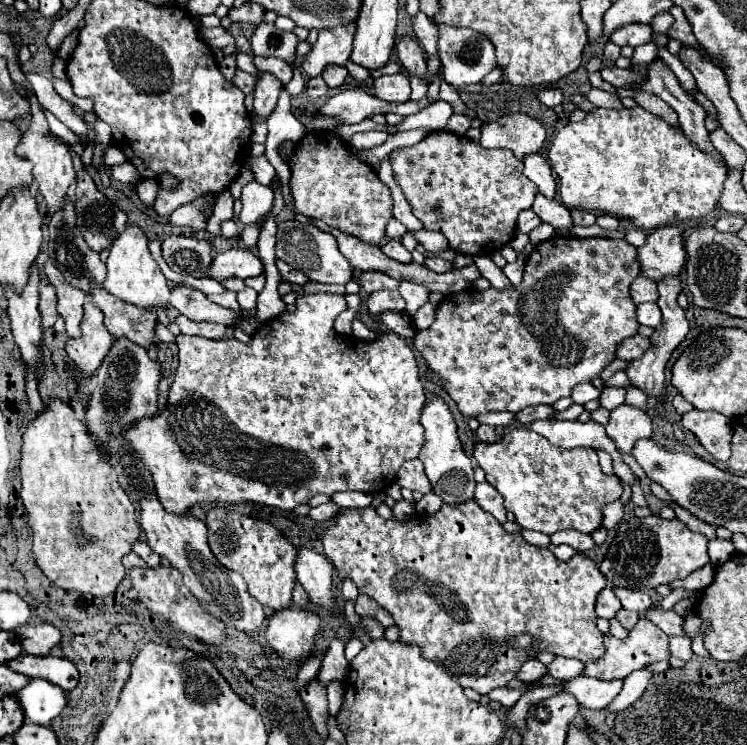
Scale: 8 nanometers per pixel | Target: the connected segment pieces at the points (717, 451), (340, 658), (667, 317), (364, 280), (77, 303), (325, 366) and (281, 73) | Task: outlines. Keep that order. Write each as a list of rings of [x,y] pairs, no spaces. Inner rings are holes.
[[[691,410],[681,416],[681,424],[691,430],[697,440],[709,450],[717,460],[729,460],[731,456],[731,418],[719,412]]]
[[[333,638],[329,642],[329,650],[327,650],[327,656],[321,664],[321,670],[317,674],[317,680],[327,686],[327,680],[331,678],[337,678],[337,682],[343,682],[345,676],[347,676],[347,668],[349,668],[349,662],[343,654],[345,650],[345,644],[339,642],[339,638]]]
[[[673,278],[673,282],[659,282],[659,300],[657,300],[657,304],[659,304],[659,308],[663,308],[663,322],[649,336],[651,346],[645,350],[645,354],[637,360],[631,360],[629,366],[625,368],[625,374],[629,376],[629,382],[635,388],[643,390],[647,396],[657,398],[657,396],[663,394],[663,390],[665,390],[665,386],[663,386],[663,382],[665,382],[665,376],[663,376],[665,364],[667,364],[671,352],[683,342],[683,338],[689,332],[689,322],[685,318],[685,310],[681,306],[677,306],[677,294],[679,292],[681,292],[681,278]]]
[[[369,270],[369,272],[361,272],[361,276],[359,276],[359,284],[363,286],[365,292],[371,294],[371,292],[385,290],[385,288],[389,288],[389,290],[397,290],[399,280],[395,280],[395,278],[387,276],[387,274],[383,274],[383,272]]]
[[[51,262],[45,264],[45,276],[57,290],[57,312],[65,318],[67,334],[77,336],[81,332],[79,324],[83,318],[83,304],[87,302],[87,296],[81,294],[81,290],[77,290],[75,286],[69,286],[69,282],[65,282],[63,274]]]
[[[299,294],[295,300],[295,312],[283,312],[279,318],[269,324],[261,324],[249,344],[243,344],[235,338],[231,340],[207,340],[201,336],[177,336],[179,346],[179,368],[175,372],[175,380],[169,392],[167,408],[153,416],[145,418],[137,426],[125,432],[125,440],[133,448],[133,452],[143,460],[145,470],[153,476],[155,492],[159,502],[165,506],[169,514],[187,514],[195,504],[201,502],[259,502],[265,506],[273,506],[279,510],[293,510],[299,504],[307,504],[307,500],[315,494],[333,496],[335,492],[357,490],[365,494],[381,494],[395,480],[397,470],[405,460],[413,460],[419,456],[423,430],[419,424],[419,414],[425,406],[425,392],[419,380],[419,368],[413,350],[407,346],[397,334],[383,334],[379,340],[363,342],[355,336],[341,336],[335,332],[335,318],[347,308],[343,294]]]
[[[253,56],[253,64],[257,66],[259,72],[269,72],[273,76],[277,76],[283,84],[287,84],[293,76],[293,68],[281,60],[281,58],[263,58],[263,56]]]

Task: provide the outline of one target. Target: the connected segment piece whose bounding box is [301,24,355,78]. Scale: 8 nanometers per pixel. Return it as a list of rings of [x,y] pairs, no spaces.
[[[347,26],[345,30],[327,30],[319,32],[317,42],[311,46],[311,50],[305,54],[301,68],[309,78],[321,76],[323,70],[331,64],[345,66],[349,62],[349,50],[353,48],[353,26]]]

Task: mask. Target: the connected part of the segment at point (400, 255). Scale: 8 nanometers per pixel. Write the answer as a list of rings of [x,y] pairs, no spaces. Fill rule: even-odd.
[[[389,240],[385,246],[381,246],[381,250],[397,262],[411,262],[411,252],[401,244],[401,240]]]

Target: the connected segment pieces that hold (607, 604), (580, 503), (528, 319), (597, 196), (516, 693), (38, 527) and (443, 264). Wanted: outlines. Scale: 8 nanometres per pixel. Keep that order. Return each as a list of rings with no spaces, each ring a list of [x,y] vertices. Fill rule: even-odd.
[[[603,588],[597,596],[597,616],[601,618],[613,618],[617,614],[617,610],[621,610],[621,602],[617,600],[613,588]]]
[[[529,426],[511,428],[497,444],[475,442],[473,456],[485,470],[487,482],[503,496],[505,510],[515,514],[517,524],[543,534],[553,534],[557,530],[591,534],[601,526],[603,504],[621,496],[619,478],[601,472],[595,450],[561,450],[551,446]]]
[[[557,236],[553,240],[547,240],[539,246],[535,246],[535,250],[529,254],[527,262],[525,262],[525,272],[523,272],[523,282],[519,286],[507,286],[503,290],[497,288],[487,288],[487,290],[477,290],[475,286],[465,288],[463,292],[455,292],[449,294],[441,300],[441,304],[437,306],[437,318],[435,322],[427,328],[415,334],[413,342],[415,348],[419,350],[419,354],[425,358],[427,366],[433,368],[443,380],[447,380],[445,384],[445,392],[457,402],[459,412],[463,416],[477,416],[481,412],[519,412],[527,406],[537,406],[537,404],[553,404],[563,396],[569,396],[573,386],[579,382],[589,382],[595,376],[601,374],[601,370],[613,360],[613,350],[617,348],[617,342],[637,334],[639,322],[635,320],[635,304],[631,300],[631,292],[629,292],[629,284],[639,276],[639,266],[637,266],[637,256],[635,256],[635,248],[625,242],[625,240],[613,240],[613,238],[563,238]]]
[[[597,108],[589,112],[581,122],[565,124],[549,146],[547,158],[553,172],[559,176],[557,196],[569,208],[599,210],[619,218],[627,218],[639,230],[655,230],[675,222],[707,216],[721,198],[727,178],[727,166],[709,152],[699,150],[681,128],[673,128],[659,116],[635,108]]]
[[[531,682],[531,684],[523,684],[521,688],[517,688],[517,690],[509,690],[509,688],[499,688],[497,692],[491,692],[489,694],[489,698],[491,700],[497,700],[501,706],[505,706],[505,708],[511,708],[519,698],[521,698],[521,694],[525,694],[527,690],[533,690],[533,688],[537,688],[539,686],[539,682]]]
[[[51,400],[23,434],[21,456],[21,500],[29,514],[29,526],[33,532],[33,560],[43,574],[59,588],[69,592],[81,592],[91,596],[107,596],[115,592],[127,570],[121,558],[131,552],[131,546],[139,540],[141,528],[135,514],[135,506],[127,492],[121,488],[115,470],[111,470],[109,458],[101,458],[97,442],[87,438],[85,424],[75,418],[69,404]]]
[[[429,256],[429,258],[425,258],[425,262],[423,262],[429,270],[433,270],[433,272],[439,272],[439,274],[443,274],[443,272],[449,272],[451,270],[451,262],[449,260],[445,260],[445,258],[439,258],[439,256]]]

